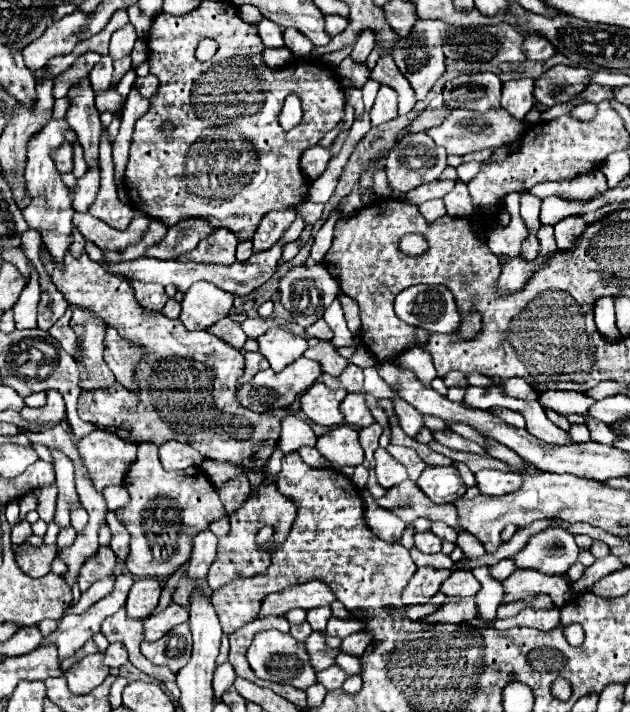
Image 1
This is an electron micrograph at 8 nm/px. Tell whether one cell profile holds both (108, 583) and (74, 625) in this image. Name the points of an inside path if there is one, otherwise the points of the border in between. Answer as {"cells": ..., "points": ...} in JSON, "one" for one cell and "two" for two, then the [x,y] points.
{"cells":"two","points":[[65,614],[80,615],[87,612],[90,606],[93,606],[98,600],[104,598],[105,595],[108,595],[114,589],[116,576]]}

